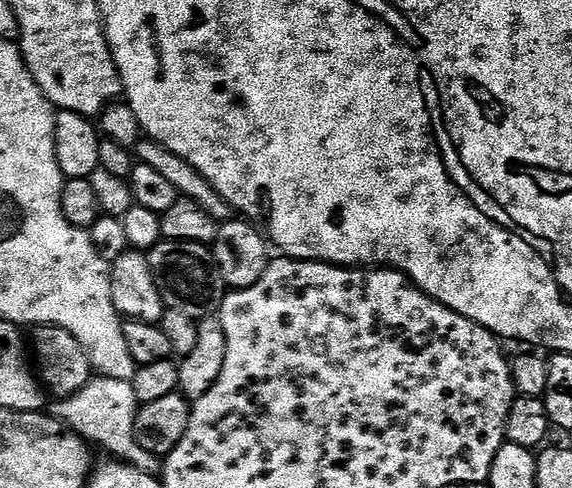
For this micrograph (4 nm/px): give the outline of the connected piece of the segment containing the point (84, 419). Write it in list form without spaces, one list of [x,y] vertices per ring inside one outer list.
[[[98,375],[67,399],[58,399],[52,408],[54,418],[61,419],[66,426],[71,427],[80,438],[91,445],[99,443],[102,447],[114,451],[113,458],[123,463],[131,463],[145,471],[157,472],[160,467],[159,456],[148,453],[136,441],[136,413],[140,406],[134,384],[128,379],[117,379],[107,375]]]

